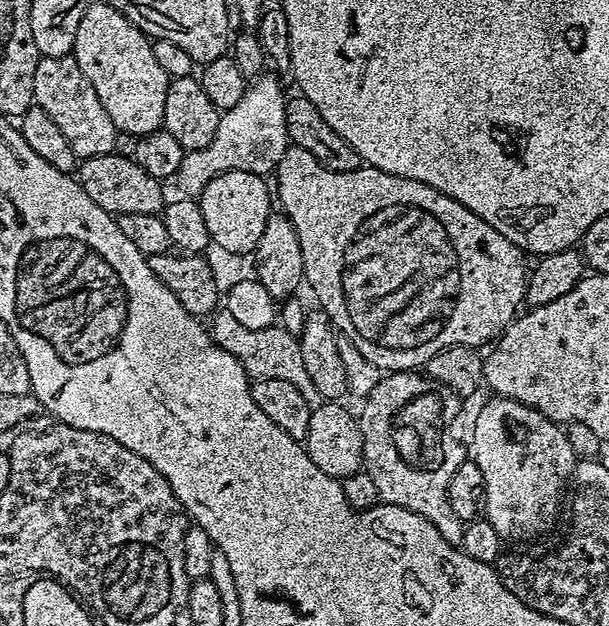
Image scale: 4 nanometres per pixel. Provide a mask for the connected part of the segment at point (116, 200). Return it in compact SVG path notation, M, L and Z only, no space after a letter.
M114 151L83 158L78 165L78 180L86 195L90 195L90 199L94 199L102 211L113 215L159 214L166 204L165 186L154 179L154 175L146 175L135 159L123 157Z

